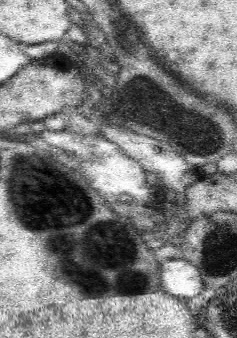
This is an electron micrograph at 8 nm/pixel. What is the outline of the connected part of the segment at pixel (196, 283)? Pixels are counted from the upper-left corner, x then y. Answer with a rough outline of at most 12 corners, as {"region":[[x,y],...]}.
{"region":[[185,259],[160,264],[166,293],[189,300],[202,293],[200,270]]}

